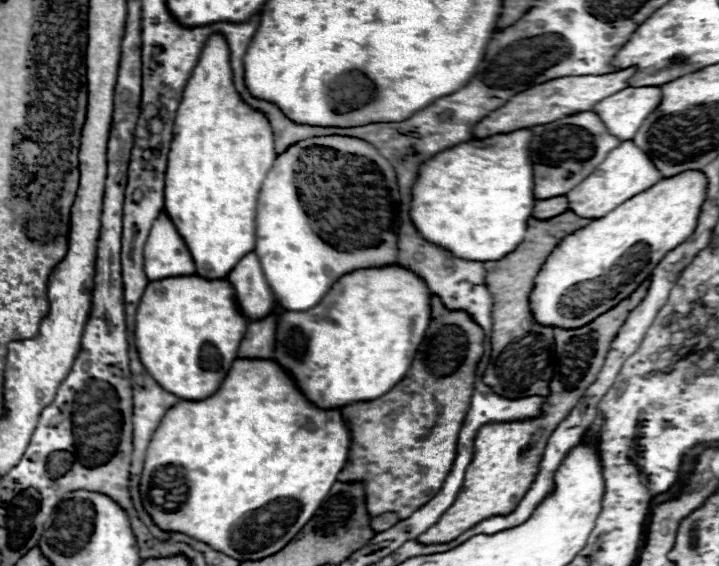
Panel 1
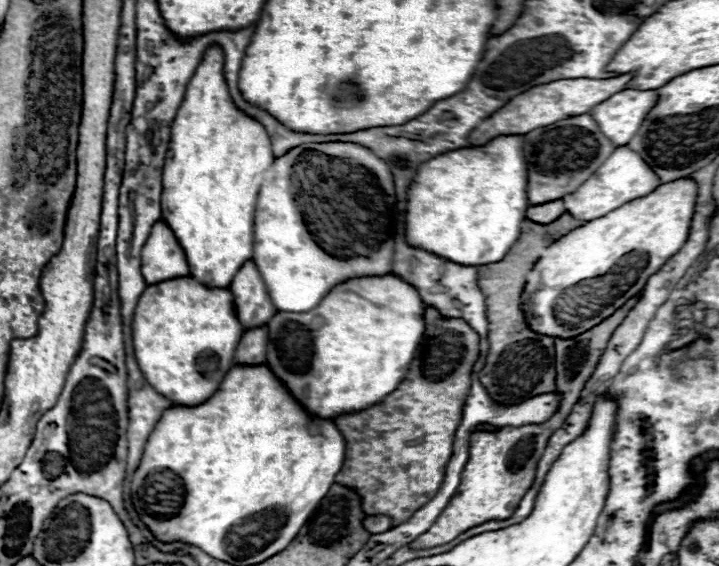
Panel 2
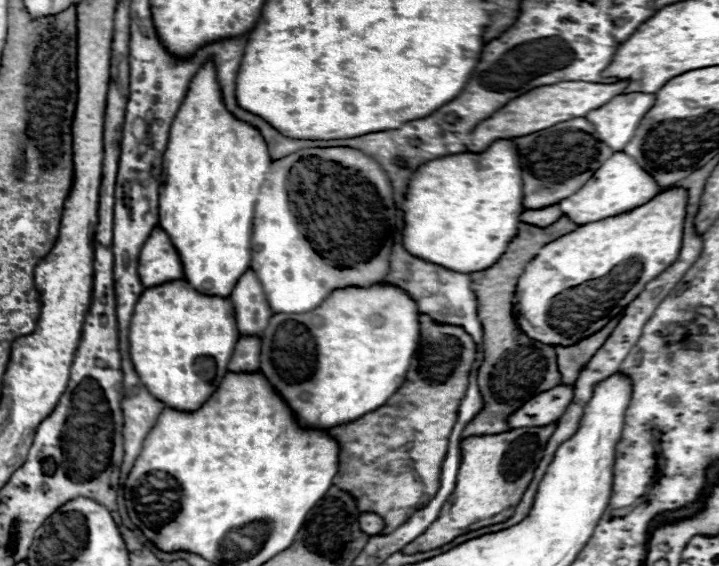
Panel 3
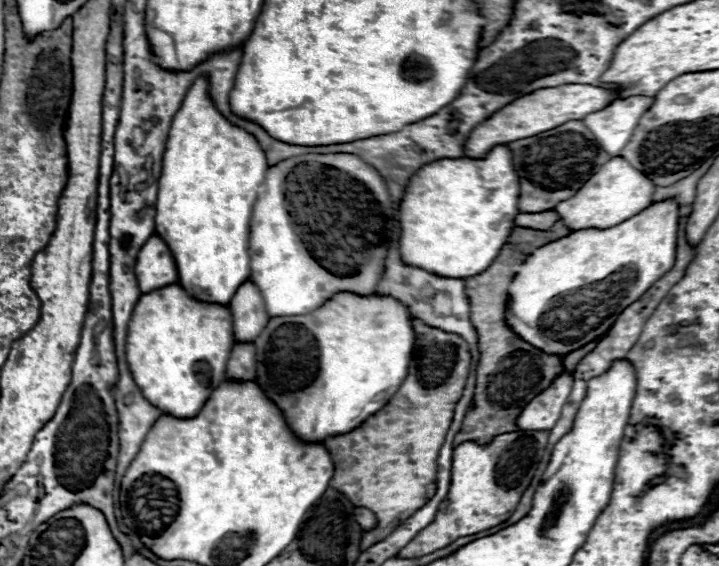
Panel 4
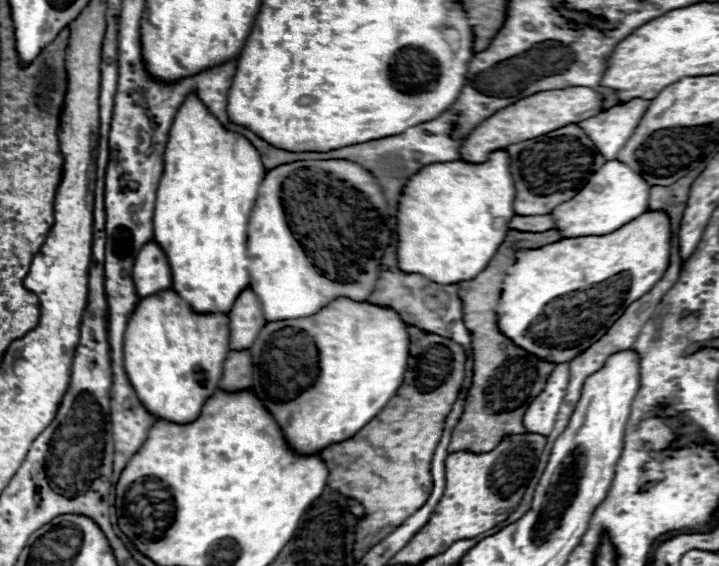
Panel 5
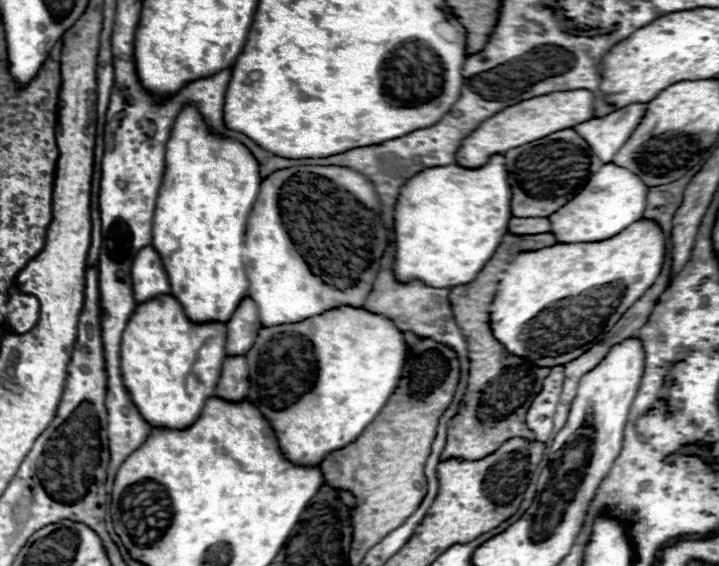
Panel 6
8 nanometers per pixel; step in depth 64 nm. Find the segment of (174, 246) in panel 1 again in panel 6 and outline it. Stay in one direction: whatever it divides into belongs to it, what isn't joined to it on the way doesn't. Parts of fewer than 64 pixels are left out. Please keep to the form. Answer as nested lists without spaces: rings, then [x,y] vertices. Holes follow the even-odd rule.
[[[144,246],[132,262],[132,288],[136,302],[146,302],[158,294],[170,292],[170,282],[160,254],[152,246]]]

